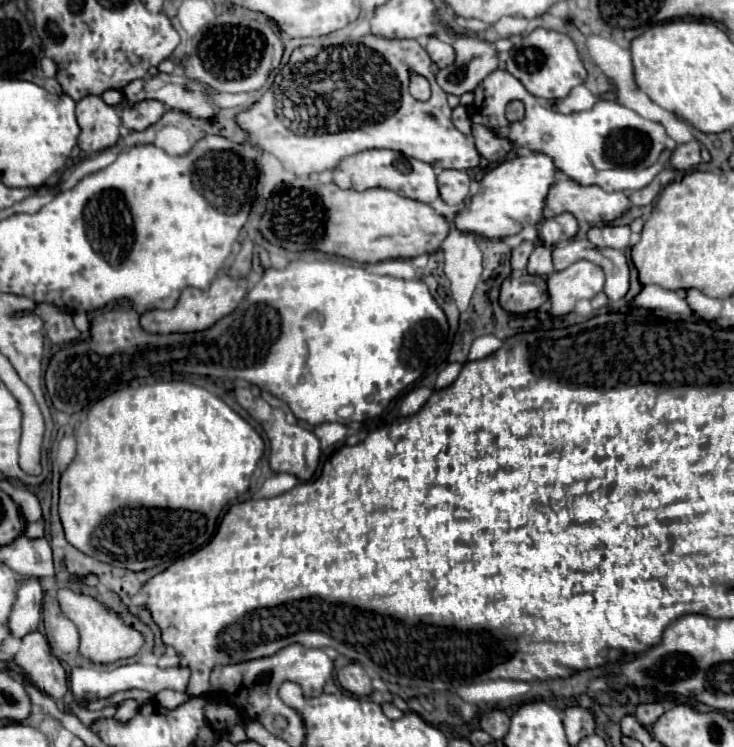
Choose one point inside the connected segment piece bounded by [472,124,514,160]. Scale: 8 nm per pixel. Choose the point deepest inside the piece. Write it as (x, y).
(489, 145)

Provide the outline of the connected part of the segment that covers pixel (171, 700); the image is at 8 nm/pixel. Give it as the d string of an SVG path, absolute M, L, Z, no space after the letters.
M162 690L162 692L156 694L156 702L158 702L160 706L168 708L168 710L178 708L180 704L188 702L190 698L194 698L194 696L190 696L190 694L180 694L180 692L174 692L174 690Z

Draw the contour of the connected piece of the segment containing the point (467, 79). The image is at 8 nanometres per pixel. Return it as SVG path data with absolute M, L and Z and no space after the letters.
M456 36L454 48L456 48L456 62L446 70L438 70L436 82L446 94L462 96L464 92L472 92L490 72L498 68L498 54L494 50L494 44L484 42L476 36Z

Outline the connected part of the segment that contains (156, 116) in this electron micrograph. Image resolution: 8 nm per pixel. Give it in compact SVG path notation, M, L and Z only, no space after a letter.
M144 100L144 102L138 102L136 106L122 108L122 124L130 130L146 130L148 126L156 124L164 112L166 108L162 102Z

